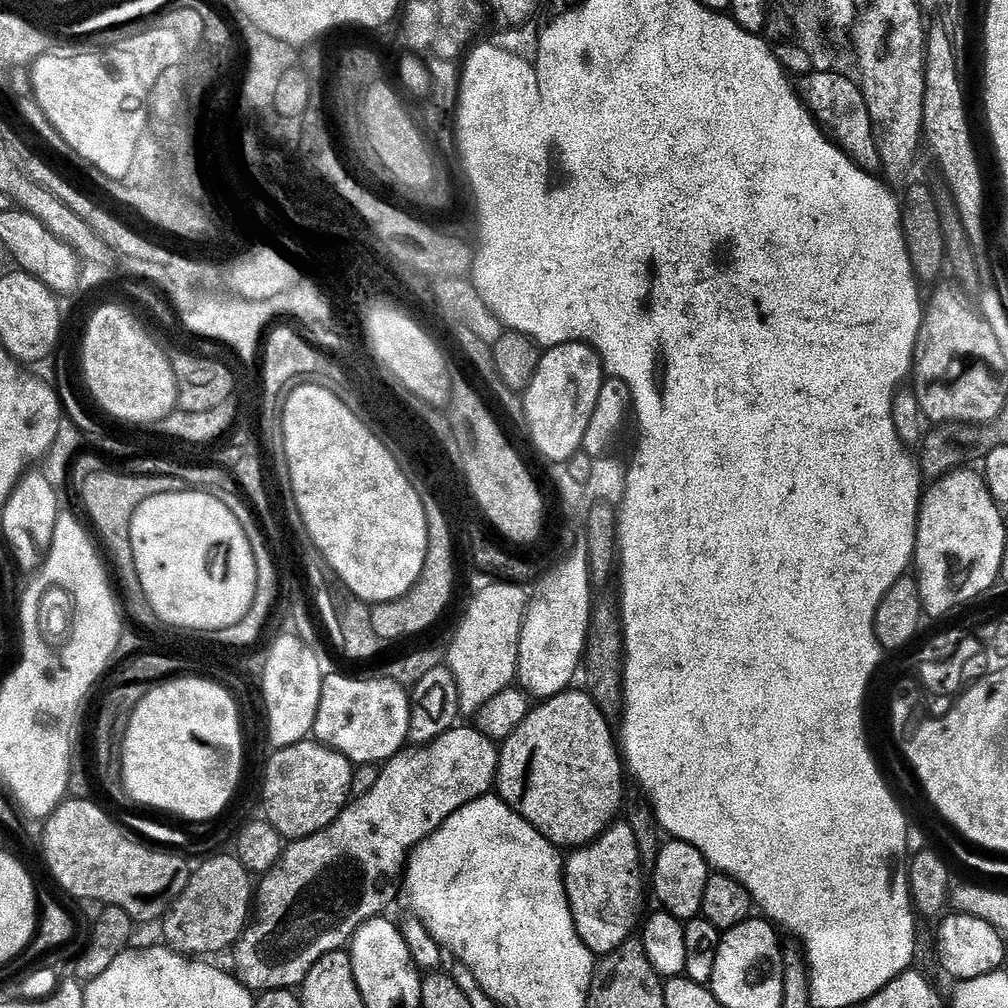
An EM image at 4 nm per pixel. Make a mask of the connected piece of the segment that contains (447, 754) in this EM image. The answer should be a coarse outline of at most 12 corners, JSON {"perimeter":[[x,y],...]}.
{"perimeter":[[453,726],[263,873],[231,953],[249,992],[401,895],[412,849],[493,791],[497,741]]}

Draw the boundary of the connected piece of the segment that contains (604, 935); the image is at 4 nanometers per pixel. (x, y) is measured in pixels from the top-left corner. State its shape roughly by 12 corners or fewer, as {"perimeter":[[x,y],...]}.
{"perimeter":[[630,825],[573,851],[564,885],[597,957],[633,939],[646,876]]}

